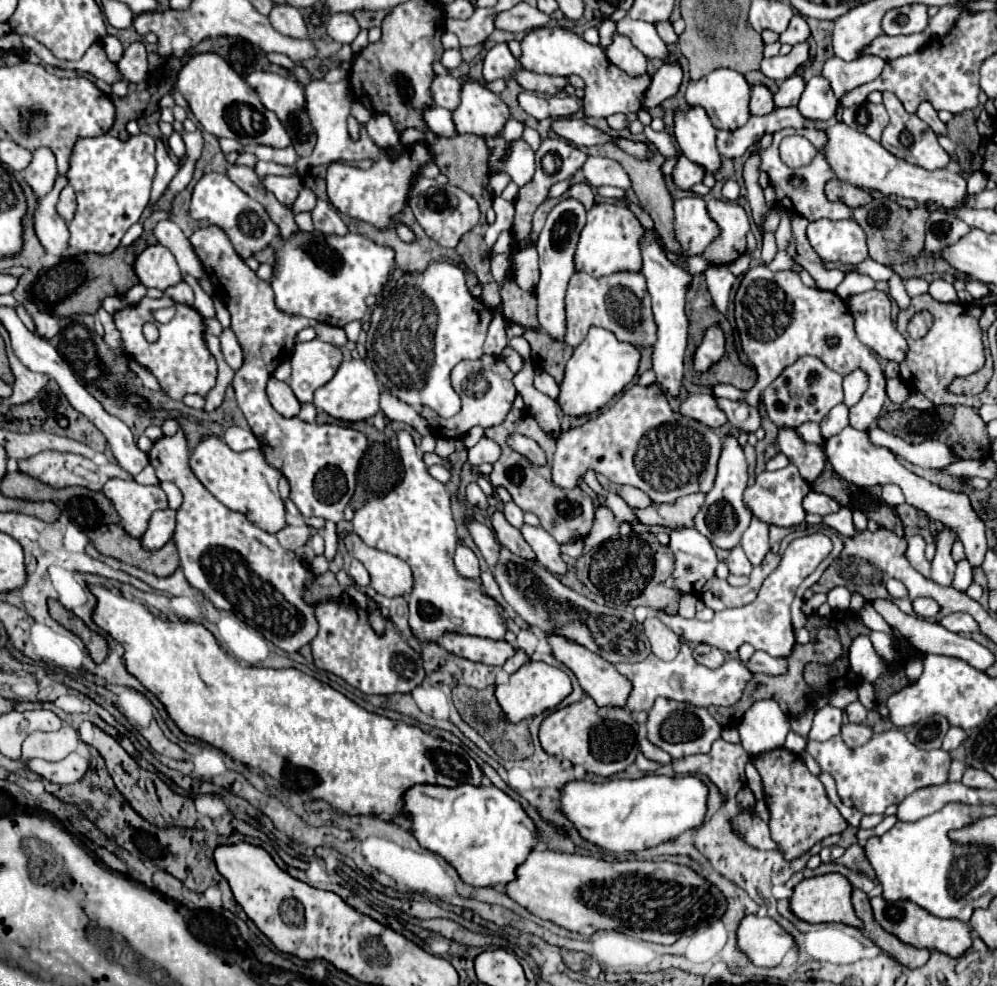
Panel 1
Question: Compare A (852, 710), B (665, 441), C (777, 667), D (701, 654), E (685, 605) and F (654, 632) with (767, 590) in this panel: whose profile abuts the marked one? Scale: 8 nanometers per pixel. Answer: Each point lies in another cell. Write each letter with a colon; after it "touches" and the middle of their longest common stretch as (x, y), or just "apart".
A: apart
B: apart
C: touches (770, 654)
D: touches (712, 646)
E: touches (683, 616)
F: touches (668, 626)

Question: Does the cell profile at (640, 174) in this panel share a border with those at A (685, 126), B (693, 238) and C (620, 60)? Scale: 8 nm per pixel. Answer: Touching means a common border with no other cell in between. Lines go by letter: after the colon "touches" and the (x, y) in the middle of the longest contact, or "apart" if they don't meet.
A: apart
B: touches (673, 232)
C: apart

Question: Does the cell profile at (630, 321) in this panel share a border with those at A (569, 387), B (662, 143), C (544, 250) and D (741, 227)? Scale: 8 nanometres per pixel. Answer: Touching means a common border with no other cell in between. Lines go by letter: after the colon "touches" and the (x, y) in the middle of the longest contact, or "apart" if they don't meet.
A: touches (610, 332)
B: apart
C: touches (565, 306)
D: apart

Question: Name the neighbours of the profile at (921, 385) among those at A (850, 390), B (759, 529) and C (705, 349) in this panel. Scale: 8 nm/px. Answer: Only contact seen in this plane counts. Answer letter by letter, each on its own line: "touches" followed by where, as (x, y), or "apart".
A: apart
B: apart
C: apart

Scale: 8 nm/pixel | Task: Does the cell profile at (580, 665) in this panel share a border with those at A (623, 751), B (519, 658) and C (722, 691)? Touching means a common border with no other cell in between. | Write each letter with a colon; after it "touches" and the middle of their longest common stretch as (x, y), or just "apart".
A: touches (600, 705)
B: apart
C: touches (628, 680)

